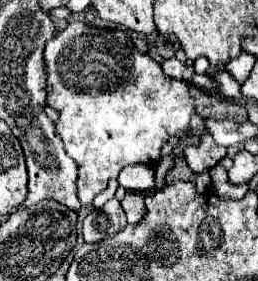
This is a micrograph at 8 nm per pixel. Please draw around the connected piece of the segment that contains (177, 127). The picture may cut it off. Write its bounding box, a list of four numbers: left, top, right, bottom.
[44,21,194,205]

